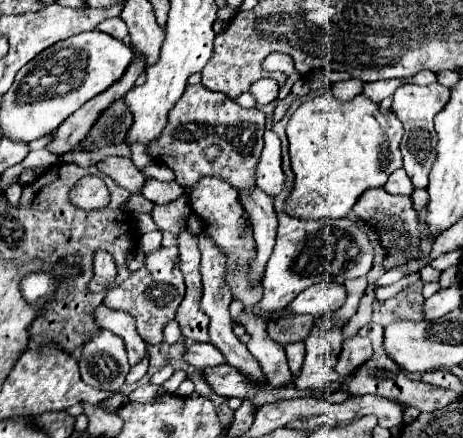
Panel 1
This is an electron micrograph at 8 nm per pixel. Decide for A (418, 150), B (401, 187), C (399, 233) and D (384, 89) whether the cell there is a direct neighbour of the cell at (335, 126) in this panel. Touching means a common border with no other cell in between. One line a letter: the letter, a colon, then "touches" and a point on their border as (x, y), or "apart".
A: touches (401, 137)
B: touches (390, 175)
C: touches (362, 194)
D: touches (368, 98)

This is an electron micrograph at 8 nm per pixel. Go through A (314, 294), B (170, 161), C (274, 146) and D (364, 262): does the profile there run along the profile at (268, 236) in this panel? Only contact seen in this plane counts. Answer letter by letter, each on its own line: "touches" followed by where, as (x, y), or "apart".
A: apart
B: touches (248, 187)
C: touches (264, 191)
D: touches (272, 248)

